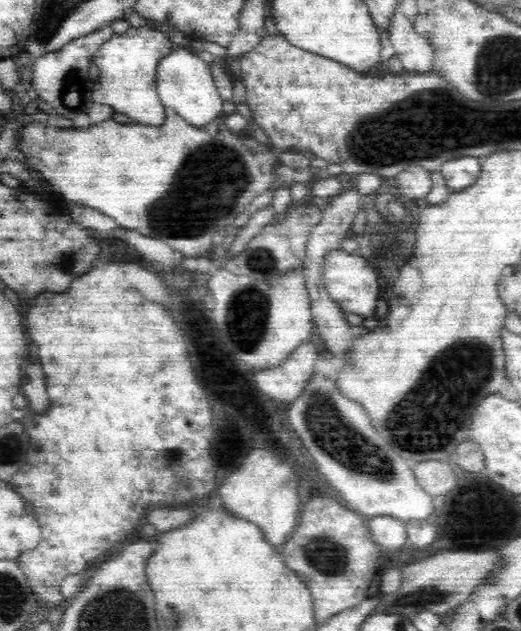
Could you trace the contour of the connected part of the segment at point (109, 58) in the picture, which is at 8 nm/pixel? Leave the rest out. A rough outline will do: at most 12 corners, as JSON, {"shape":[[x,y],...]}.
{"shape":[[146,25],[113,32],[95,57],[93,102],[161,124],[157,60],[175,46]]}

